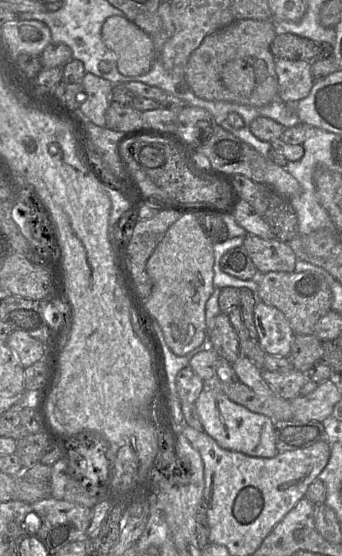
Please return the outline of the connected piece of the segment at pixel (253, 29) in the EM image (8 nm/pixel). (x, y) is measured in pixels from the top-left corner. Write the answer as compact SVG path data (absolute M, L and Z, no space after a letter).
M238 20L207 35L191 54L185 67L185 82L199 98L263 107L278 99L276 58L270 51L276 36L274 22Z

